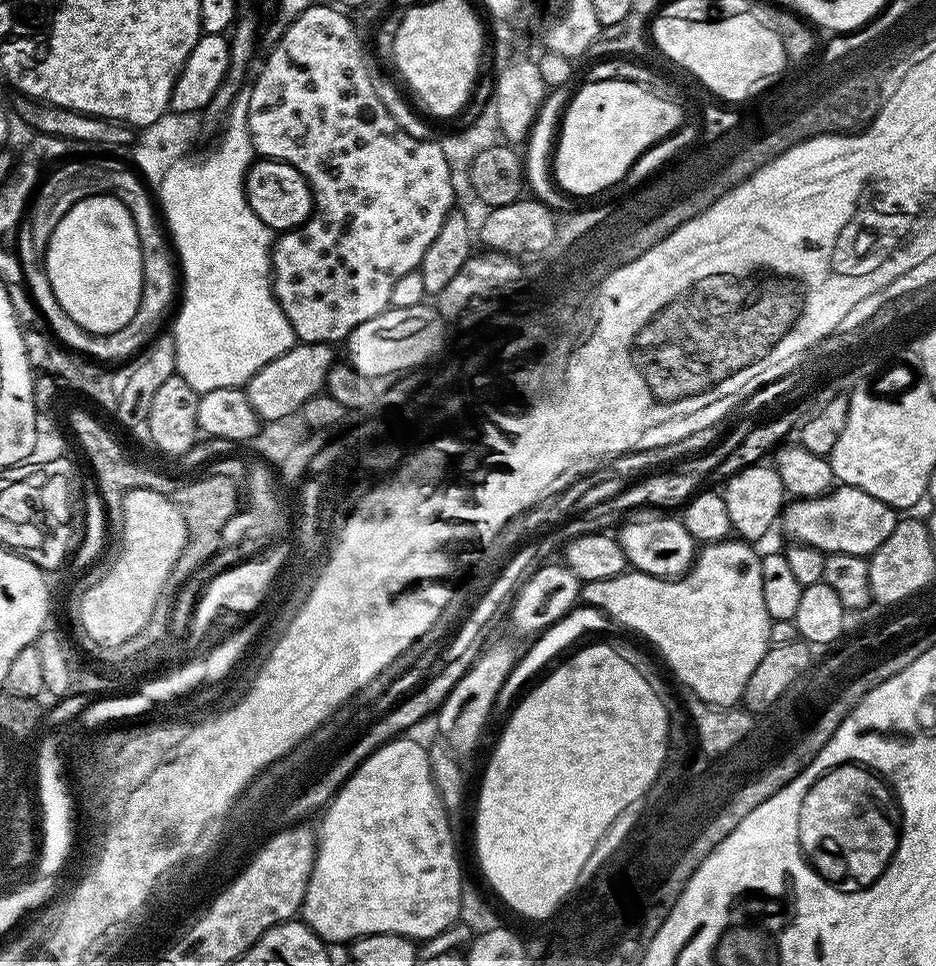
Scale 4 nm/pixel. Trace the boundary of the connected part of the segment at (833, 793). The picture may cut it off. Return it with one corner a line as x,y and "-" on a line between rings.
836,760
836,764
824,768
824,773
816,776
813,784
808,784
808,789
804,791
804,796
800,796
798,814
796,815
796,852
800,852
800,860
804,860
804,868
824,884
824,888
832,888
832,892
840,892
840,896
860,896
860,892
872,892
888,872
892,872
892,864
896,864
898,849
904,848
904,831
906,831
906,805
904,804
904,792
896,789
896,780
884,772
884,768
876,768
872,765
872,760

